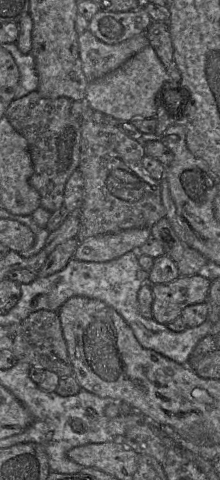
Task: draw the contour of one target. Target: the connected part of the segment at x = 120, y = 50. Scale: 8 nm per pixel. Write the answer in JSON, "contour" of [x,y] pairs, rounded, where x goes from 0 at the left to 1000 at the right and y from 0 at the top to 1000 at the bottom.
{"contour":[[[391,63],[355,75],[359,117],[391,165],[414,171],[527,146],[673,94],[682,88],[659,69],[536,92],[486,92]]]}

